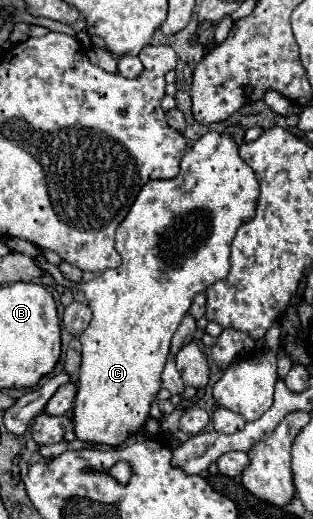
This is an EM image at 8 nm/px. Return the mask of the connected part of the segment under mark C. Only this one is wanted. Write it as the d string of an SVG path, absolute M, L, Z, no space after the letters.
M208 132L204 134L192 148L188 154L184 154L182 162L180 162L180 172L174 180L152 180L148 182L140 194L136 196L128 216L124 218L124 222L118 226L116 230L116 250L120 252L122 256L122 264L114 270L106 270L102 272L98 278L94 278L92 282L84 282L84 284L76 284L66 280L57 266L50 264L44 257L35 257L34 259L44 272L51 277L61 286L67 288L75 288L82 290L86 294L86 300L88 300L88 306L92 310L92 322L90 326L82 332L80 336L80 342L82 342L82 368L80 368L78 381L77 381L77 394L76 402L74 402L74 414L72 414L72 422L74 422L74 434L78 440L82 442L90 442L90 444L98 444L98 446L112 446L112 448L118 448L122 446L130 436L138 434L142 430L142 426L146 424L148 420L148 414L150 414L150 404L152 400L156 398L158 390L162 388L162 368L166 364L166 358L168 358L168 352L170 352L170 340L172 340L172 334L176 332L176 328L180 326L180 322L184 320L184 316L188 314L188 308L192 304L192 298L198 294L198 292L206 292L208 286L212 286L214 282L222 280L228 276L228 270L230 270L230 244L236 236L236 230L238 226L244 222L244 218L252 218L254 214L254 206L256 206L256 198L258 198L260 190L258 190L258 182L256 182L256 176L254 176L254 170L242 162L242 158L238 156L238 146L232 142L232 138L228 134L218 134L218 132Z

